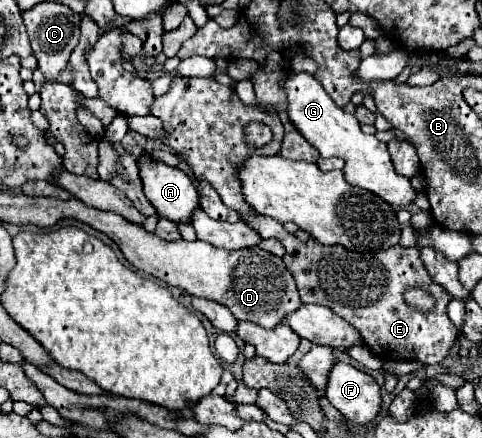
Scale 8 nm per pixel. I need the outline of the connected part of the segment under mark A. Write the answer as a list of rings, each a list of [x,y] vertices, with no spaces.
[[[144,152],[138,158],[138,172],[144,184],[144,194],[150,200],[150,204],[158,210],[158,216],[168,218],[172,222],[190,222],[192,212],[198,208],[198,192],[192,184],[192,180],[178,168],[172,168],[156,158],[152,158],[148,152]]]

